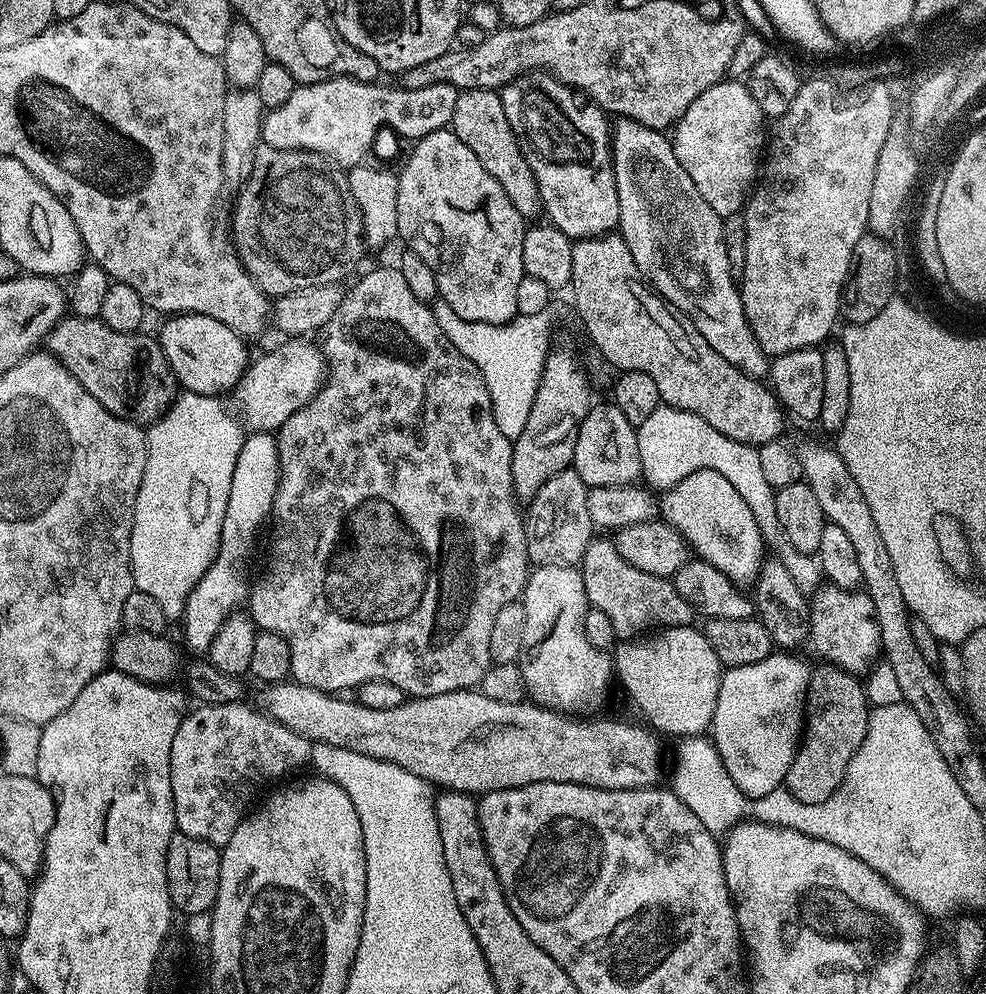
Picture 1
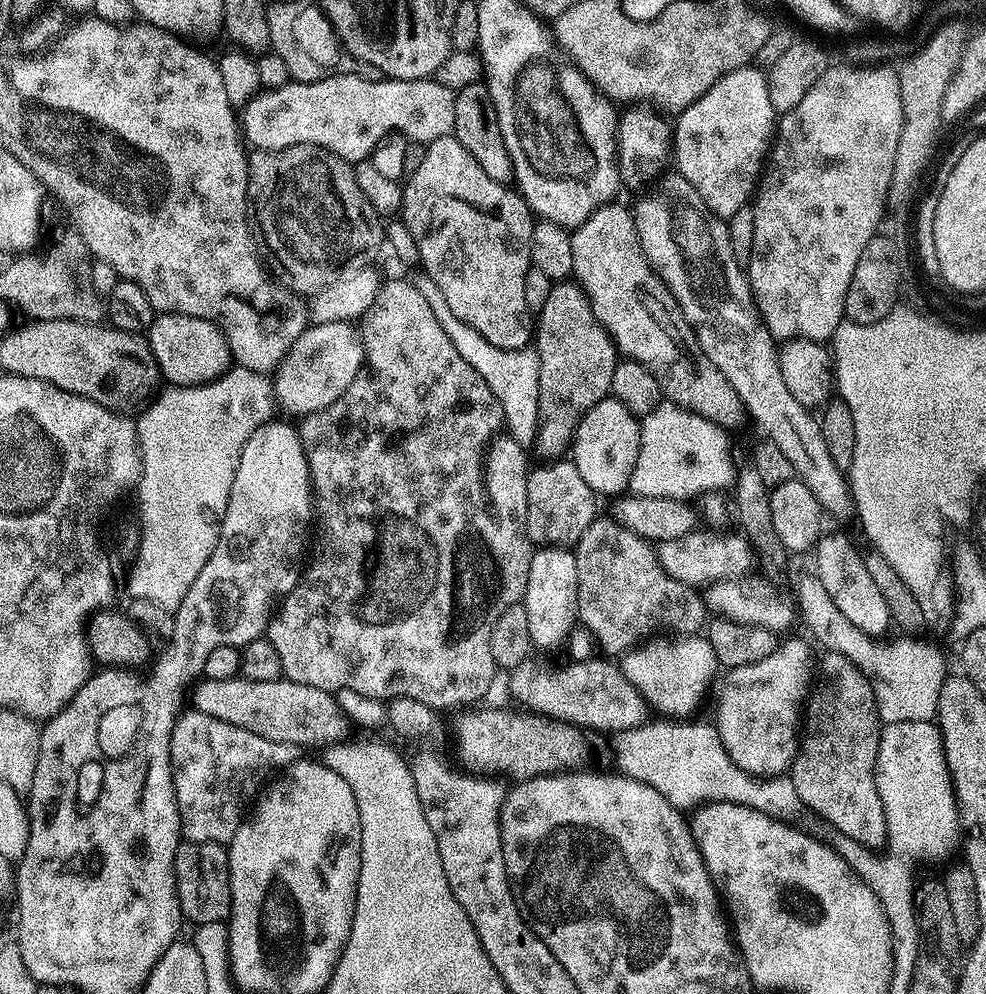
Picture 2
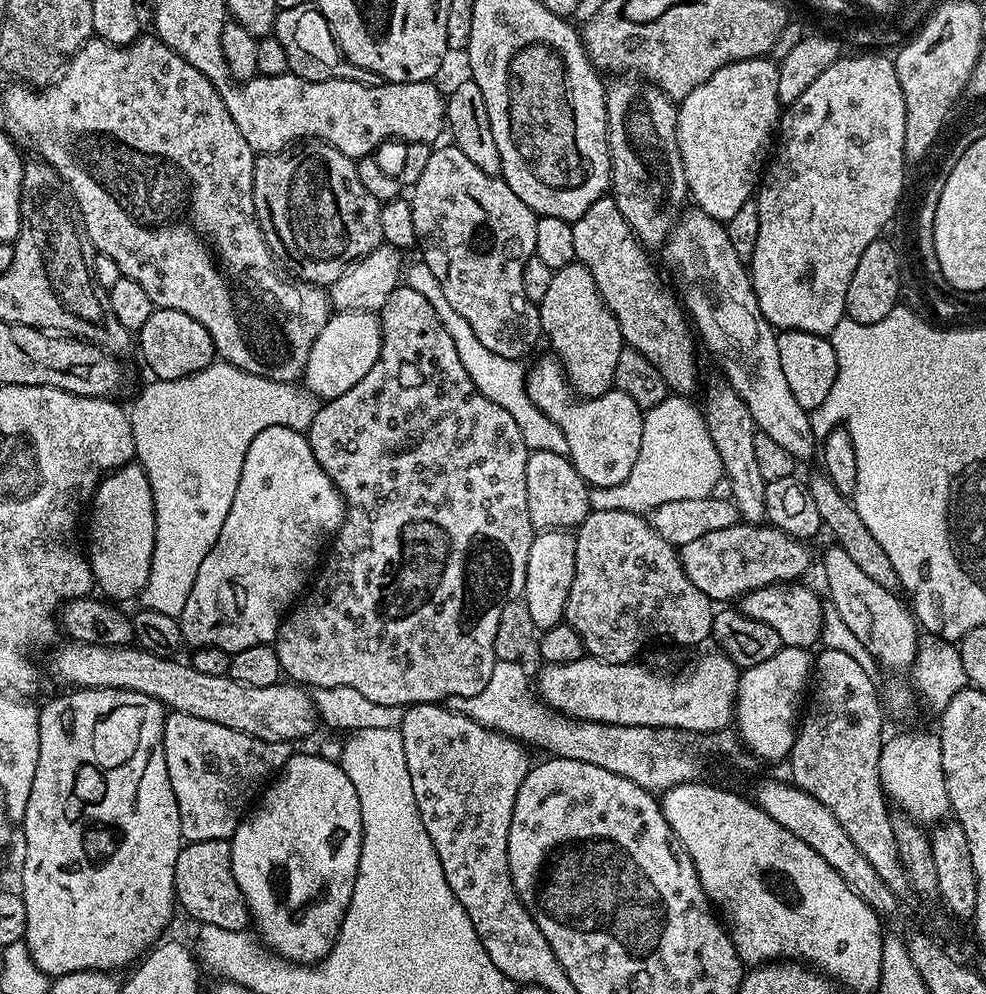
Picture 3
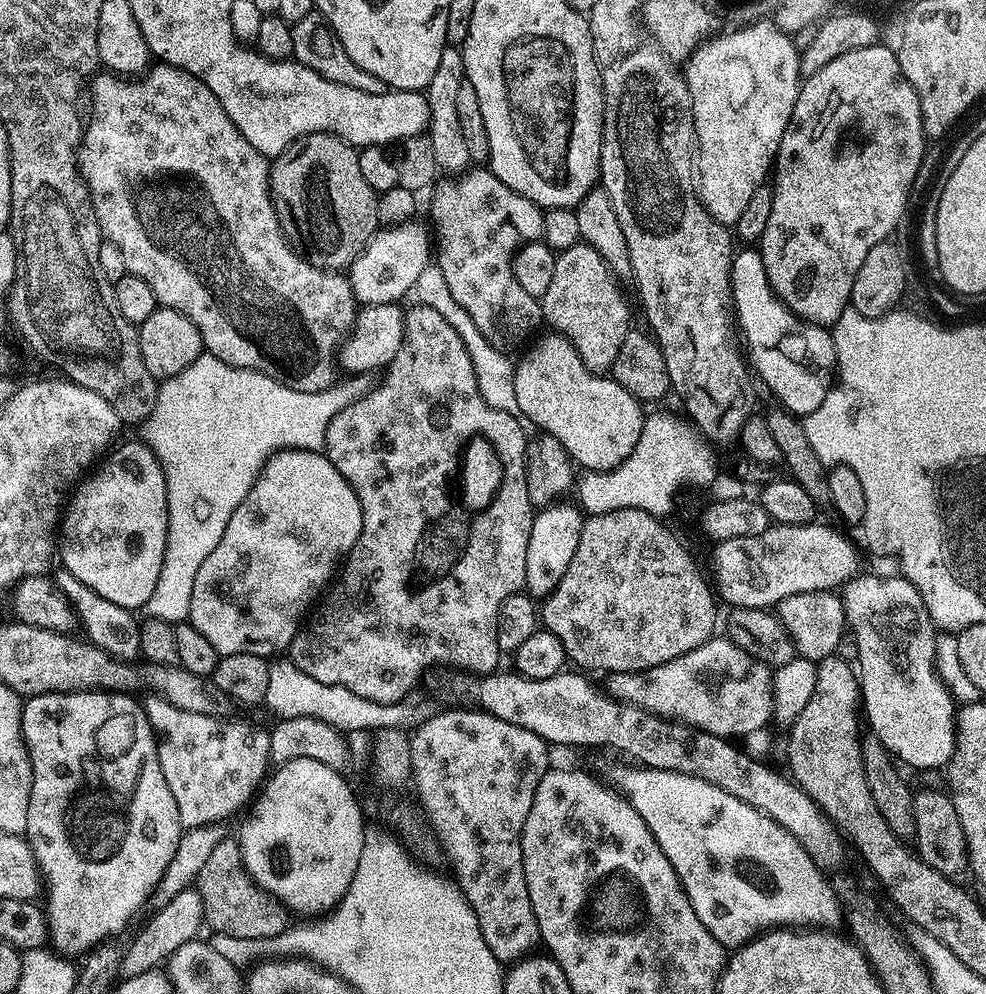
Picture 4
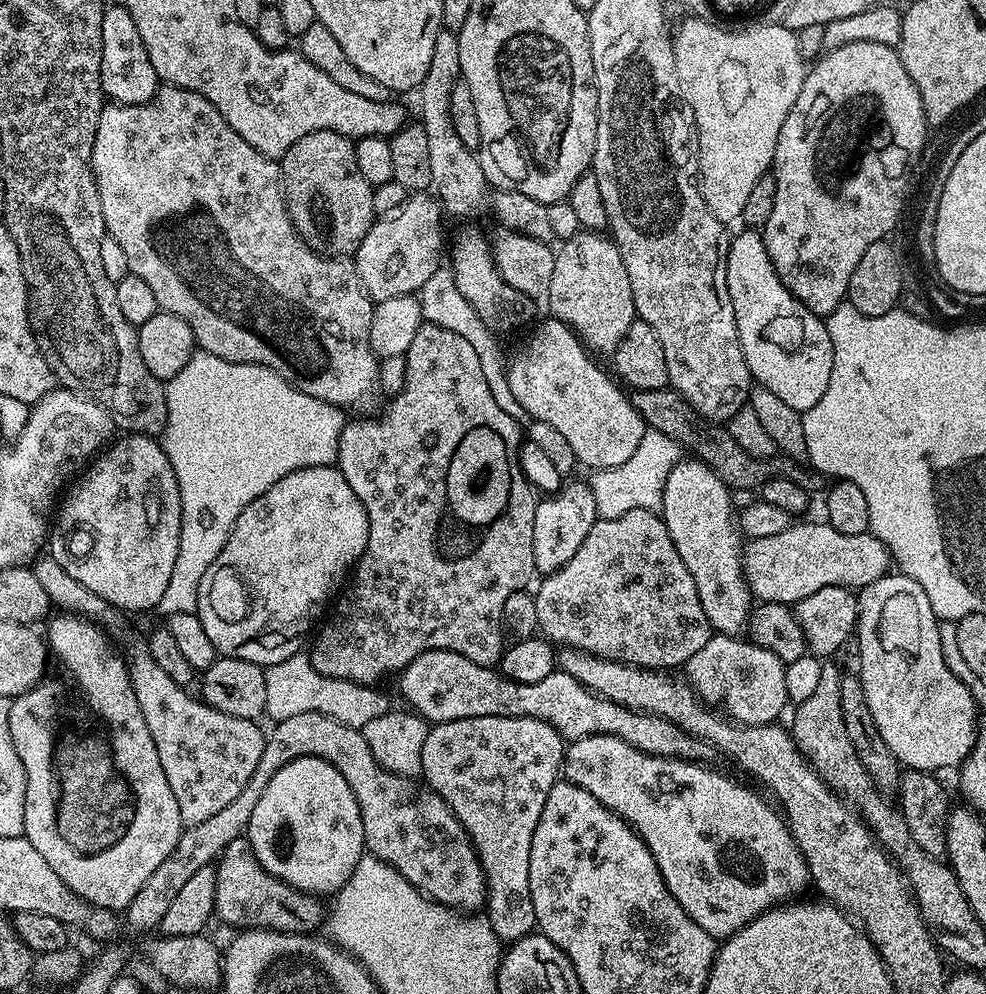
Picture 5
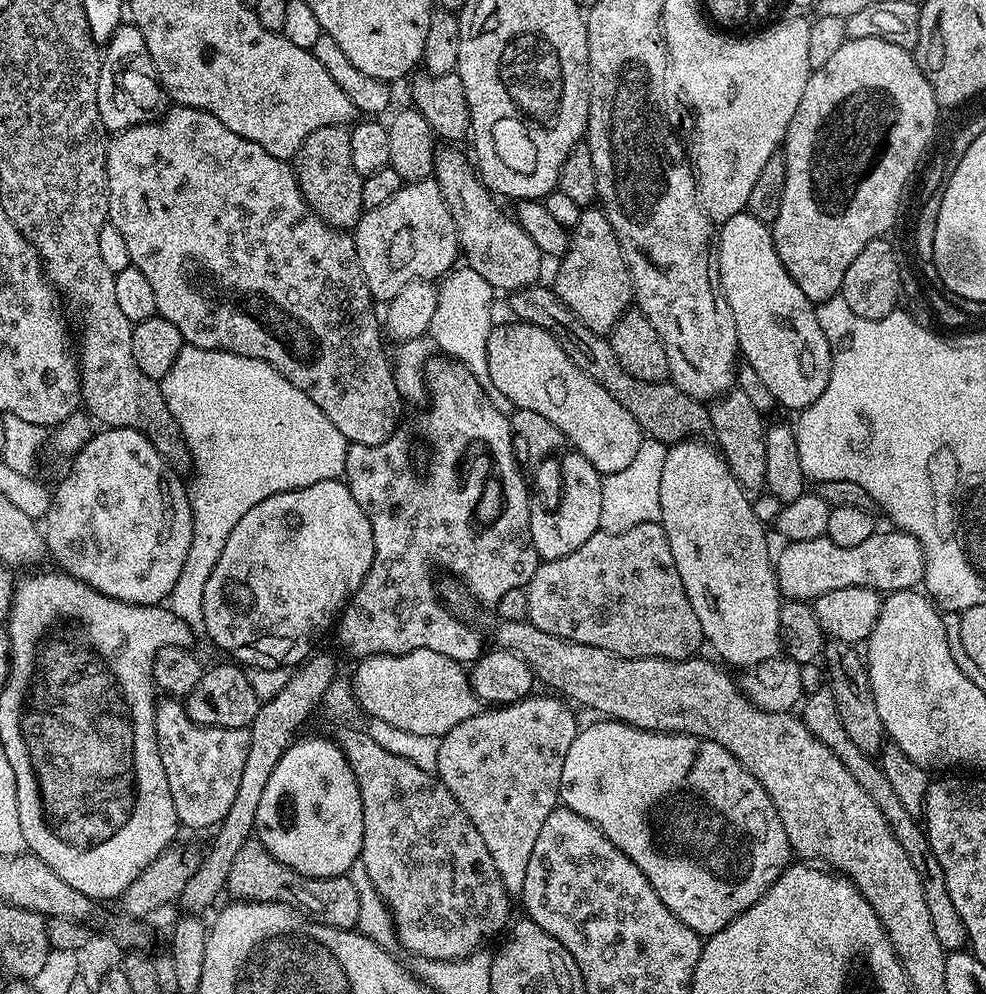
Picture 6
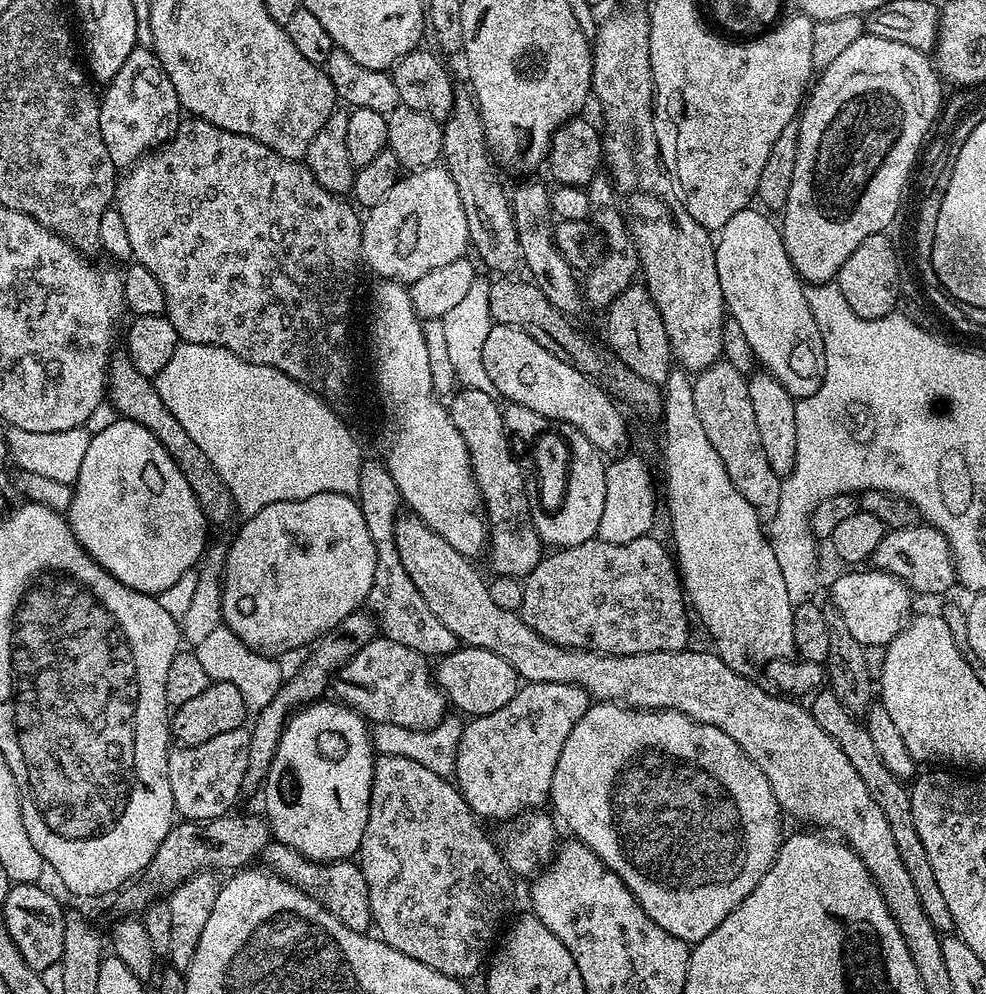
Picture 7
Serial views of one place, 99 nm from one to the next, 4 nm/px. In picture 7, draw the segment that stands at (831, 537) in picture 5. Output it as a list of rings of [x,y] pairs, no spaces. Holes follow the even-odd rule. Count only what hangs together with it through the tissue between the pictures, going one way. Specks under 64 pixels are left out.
[[[917,523],[910,528],[894,528],[885,531],[878,550],[874,550],[871,567],[889,572],[909,585],[913,593],[924,596],[940,596],[957,583],[956,563],[946,538],[931,524]]]

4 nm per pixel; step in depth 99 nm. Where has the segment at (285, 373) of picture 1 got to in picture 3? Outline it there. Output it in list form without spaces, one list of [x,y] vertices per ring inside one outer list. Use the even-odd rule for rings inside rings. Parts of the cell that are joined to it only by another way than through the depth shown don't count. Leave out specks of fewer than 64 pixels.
[[[339,312],[328,317],[322,334],[314,340],[304,367],[302,384],[307,391],[327,402],[348,393],[370,372],[381,354],[381,326],[373,312]]]

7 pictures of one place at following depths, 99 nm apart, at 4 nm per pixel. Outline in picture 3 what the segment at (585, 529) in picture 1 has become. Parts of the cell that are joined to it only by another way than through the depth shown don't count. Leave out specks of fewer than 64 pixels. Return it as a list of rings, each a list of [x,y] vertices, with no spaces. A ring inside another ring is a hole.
[[[547,446],[529,451],[526,462],[526,494],[530,522],[536,532],[558,532],[575,529],[592,508],[590,485],[578,474],[563,451],[551,452]]]

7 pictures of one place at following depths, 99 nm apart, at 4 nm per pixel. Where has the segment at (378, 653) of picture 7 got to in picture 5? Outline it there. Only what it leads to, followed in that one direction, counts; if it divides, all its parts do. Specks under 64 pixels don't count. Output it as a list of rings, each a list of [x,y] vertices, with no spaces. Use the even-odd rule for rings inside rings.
[[[430,650],[399,673],[400,692],[417,716],[429,725],[454,722],[458,718],[538,718],[563,736],[565,741],[581,740],[587,736],[613,736],[630,742],[648,756],[661,756],[693,762],[711,761],[713,745],[682,730],[673,720],[652,712],[630,710],[618,702],[610,702],[591,692],[570,674],[553,670],[542,682],[514,682],[500,675],[495,667],[470,662],[462,654],[446,650]]]

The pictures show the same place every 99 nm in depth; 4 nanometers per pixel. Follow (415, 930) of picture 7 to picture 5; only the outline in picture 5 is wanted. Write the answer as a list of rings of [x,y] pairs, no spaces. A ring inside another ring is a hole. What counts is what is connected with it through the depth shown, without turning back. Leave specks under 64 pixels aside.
[[[317,712],[293,714],[285,720],[275,721],[271,727],[272,732],[270,728],[264,742],[262,758],[258,758],[258,766],[254,770],[254,774],[250,774],[250,782],[246,782],[246,786],[238,793],[238,798],[234,798],[234,802],[230,802],[230,806],[222,806],[222,810],[189,823],[189,828],[187,825],[181,831],[174,850],[170,850],[170,854],[164,859],[162,866],[158,866],[154,870],[154,874],[150,874],[150,878],[146,878],[146,882],[142,882],[138,894],[134,894],[134,898],[122,912],[123,919],[124,916],[128,919],[130,927],[137,928],[140,932],[146,931],[147,928],[157,929],[162,920],[162,914],[166,914],[167,907],[178,894],[178,890],[182,890],[182,885],[197,870],[202,870],[202,866],[212,864],[234,838],[245,835],[250,822],[250,814],[254,814],[254,805],[258,802],[258,798],[262,798],[262,790],[270,782],[270,778],[274,778],[274,774],[278,770],[282,770],[282,766],[286,766],[286,762],[297,760],[303,756],[317,756],[330,762],[340,771],[342,778],[346,778],[350,790],[354,790],[354,798],[358,802],[358,810],[362,814],[364,842],[371,855],[394,866],[394,870],[398,870],[398,874],[402,874],[402,878],[409,880],[418,891],[423,892],[430,900],[437,900],[438,903],[446,904],[457,910],[480,910],[485,907],[488,891],[478,854],[474,850],[466,830],[458,822],[458,818],[450,810],[448,803],[438,793],[432,791],[427,784],[419,779],[384,769],[375,760],[361,729],[346,726],[326,714],[318,714]]]

